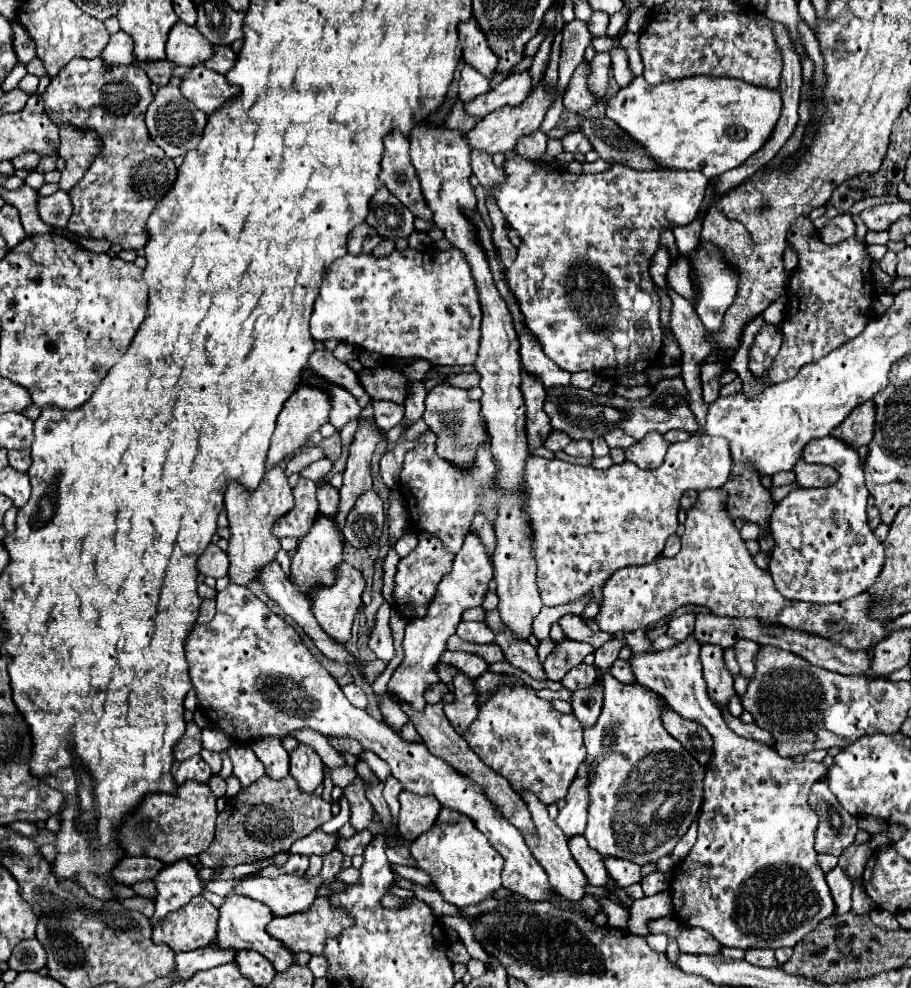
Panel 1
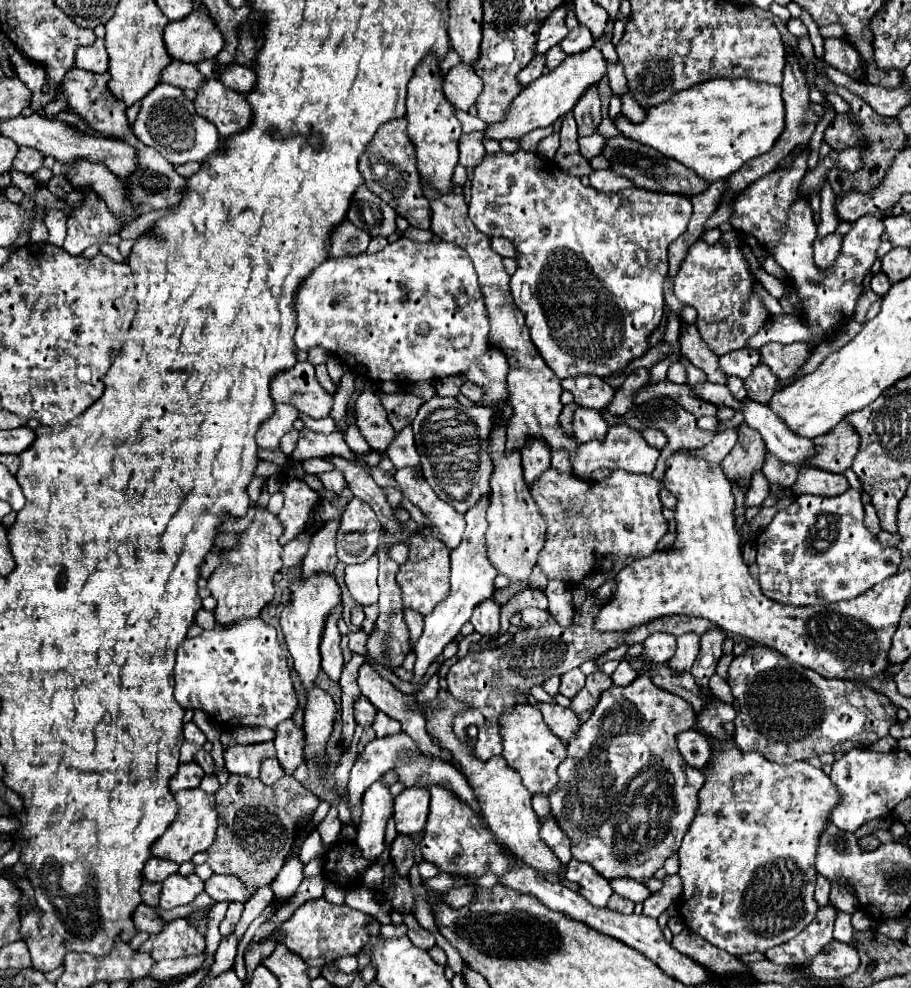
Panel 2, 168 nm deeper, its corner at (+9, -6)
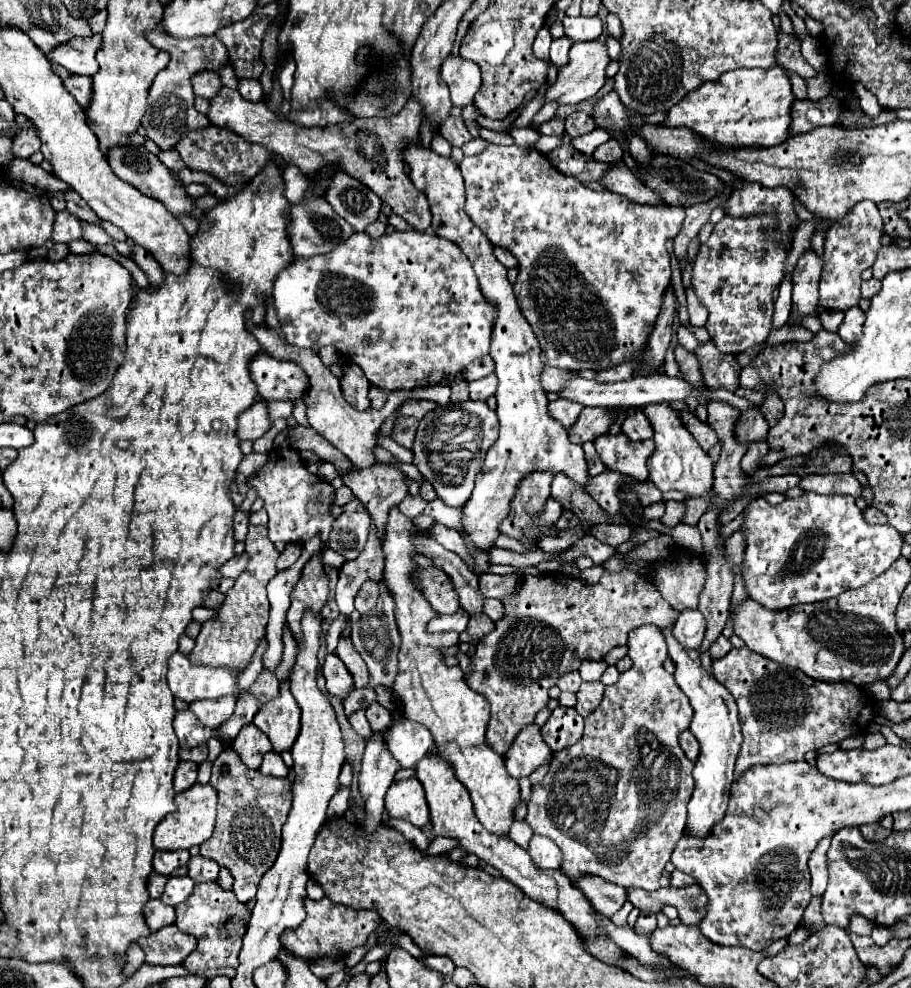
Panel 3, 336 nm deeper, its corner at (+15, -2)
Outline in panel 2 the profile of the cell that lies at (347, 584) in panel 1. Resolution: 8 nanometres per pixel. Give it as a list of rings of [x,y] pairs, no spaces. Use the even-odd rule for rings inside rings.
[[[341,604],[331,614],[331,620],[327,620],[327,628],[325,628],[323,640],[321,640],[321,658],[323,658],[321,668],[333,682],[339,682],[339,676],[343,670],[343,656],[341,656],[341,648],[339,648],[341,634],[337,630],[339,618],[341,618]]]

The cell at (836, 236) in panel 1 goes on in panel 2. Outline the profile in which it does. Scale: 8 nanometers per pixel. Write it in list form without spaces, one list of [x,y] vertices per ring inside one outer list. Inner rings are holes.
[[[829,234],[825,238],[817,238],[813,242],[813,254],[815,254],[815,264],[821,272],[831,268],[835,264],[835,258],[839,256],[843,236],[839,234]]]

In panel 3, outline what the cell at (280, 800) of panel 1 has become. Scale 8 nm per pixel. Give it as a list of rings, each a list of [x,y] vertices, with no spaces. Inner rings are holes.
[[[227,748],[223,750],[217,760],[213,762],[213,774],[209,782],[219,796],[217,802],[217,824],[213,830],[213,836],[201,844],[201,856],[207,856],[209,860],[215,860],[221,868],[227,868],[231,876],[235,878],[233,882],[233,892],[237,900],[247,904],[249,900],[255,898],[257,884],[261,876],[273,866],[279,846],[281,846],[281,828],[287,820],[287,814],[291,810],[291,782],[287,778],[273,778],[273,776],[263,776],[259,770],[249,770],[237,760],[237,754]]]

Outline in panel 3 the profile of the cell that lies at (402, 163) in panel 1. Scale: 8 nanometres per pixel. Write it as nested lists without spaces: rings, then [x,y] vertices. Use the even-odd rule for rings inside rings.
[[[221,86],[217,96],[209,100],[207,118],[217,128],[229,128],[249,142],[271,148],[287,164],[295,164],[301,172],[311,176],[327,164],[339,164],[343,172],[369,186],[385,204],[393,208],[415,230],[425,230],[431,224],[427,196],[413,186],[405,174],[403,154],[419,138],[421,106],[409,98],[405,108],[389,118],[357,118],[351,124],[331,124],[325,128],[305,128],[277,118],[263,102],[249,102],[237,90]]]

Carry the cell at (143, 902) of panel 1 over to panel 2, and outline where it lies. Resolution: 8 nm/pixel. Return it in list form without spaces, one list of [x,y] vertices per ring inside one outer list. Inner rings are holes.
[[[139,904],[139,906],[137,906],[137,910],[135,910],[135,914],[133,914],[133,922],[135,922],[135,926],[137,926],[141,932],[147,932],[147,934],[159,932],[159,930],[163,928],[163,924],[165,924],[165,922],[159,918],[157,910],[151,908],[151,906],[147,906],[147,904]]]

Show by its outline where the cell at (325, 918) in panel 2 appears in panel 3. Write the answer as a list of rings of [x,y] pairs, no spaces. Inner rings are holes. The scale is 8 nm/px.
[[[305,898],[305,910],[307,918],[295,930],[289,930],[281,936],[281,944],[305,960],[345,958],[353,948],[363,946],[367,942],[367,936],[377,928],[381,920],[373,910],[353,910],[349,906],[331,902],[329,898],[323,898],[319,902]]]

